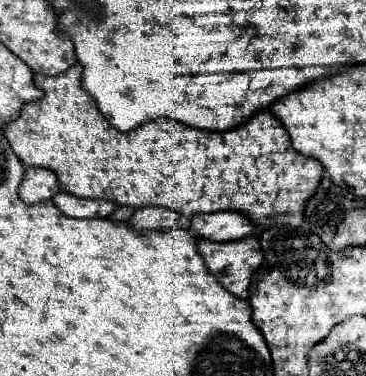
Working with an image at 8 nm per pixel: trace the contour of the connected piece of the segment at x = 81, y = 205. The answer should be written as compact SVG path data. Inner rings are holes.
M68 192L54 194L52 202L58 210L64 210L64 216L70 218L106 218L112 214L112 210L116 210L116 204L108 200L80 200Z

